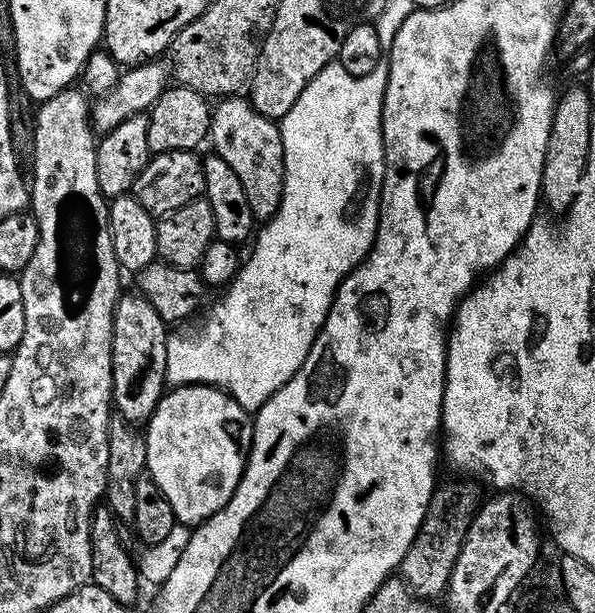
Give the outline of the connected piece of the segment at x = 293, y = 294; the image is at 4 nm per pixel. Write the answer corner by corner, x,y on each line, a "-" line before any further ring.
383,57
380,65
372,69
364,77
356,78
348,69
344,69
341,61
329,63
317,77
306,86
304,93
300,93
300,101
292,105
292,109
280,121
282,140
284,141
284,161
286,162
286,184
284,197
278,207
278,214
265,224
266,227
257,232
254,252
250,260
241,264
238,278
230,284
226,295
210,311
206,324
199,329
198,335
174,335
168,339
168,365
166,373
169,382
174,385
213,385
220,391
226,392
242,406
247,413
257,413
270,398
302,368
312,345
318,340
318,333
325,325
334,304
334,297
338,293
338,286
352,274
365,259
370,256
374,242
378,236
378,221
380,218
380,204
382,202
382,186
386,180
386,146
382,136
382,110
386,100
386,86
390,80
390,61

